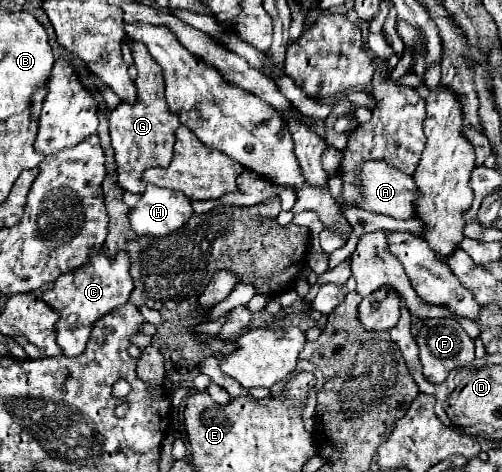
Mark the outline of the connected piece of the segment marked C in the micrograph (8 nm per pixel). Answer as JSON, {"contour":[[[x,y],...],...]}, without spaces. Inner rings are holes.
{"contour":[[[90,251],[90,261],[84,267],[74,269],[72,273],[60,275],[54,281],[54,287],[42,295],[42,299],[54,311],[60,313],[60,319],[56,325],[56,339],[58,339],[58,345],[64,349],[66,357],[80,355],[90,339],[92,323],[104,317],[116,305],[122,305],[130,299],[134,285],[128,269],[130,269],[130,259],[126,251],[118,251],[114,259],[106,257],[104,251]],[[106,265],[114,265],[114,269],[108,269]]]}

